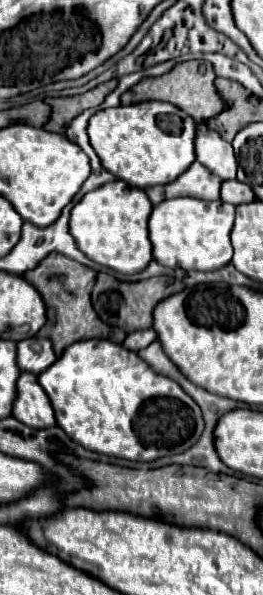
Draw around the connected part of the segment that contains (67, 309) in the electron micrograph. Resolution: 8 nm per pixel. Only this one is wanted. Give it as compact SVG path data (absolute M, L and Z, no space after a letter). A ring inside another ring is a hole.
M50 254L46 256L34 270L26 272L24 278L38 288L46 302L46 326L40 330L40 336L48 336L54 344L54 352L60 356L70 344L78 340L88 340L88 338L108 338L110 336L110 326L104 324L98 314L92 308L90 300L90 288L96 278L96 272L92 268L86 268L74 260L68 260L62 254Z

